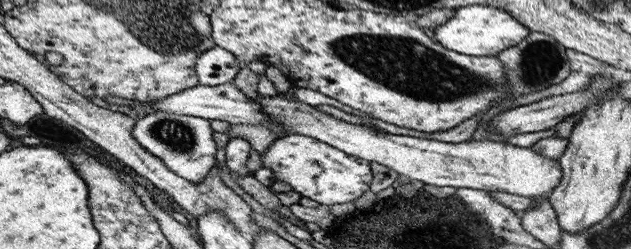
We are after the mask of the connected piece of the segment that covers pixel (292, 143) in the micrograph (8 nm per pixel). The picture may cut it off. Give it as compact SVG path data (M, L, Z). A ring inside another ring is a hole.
M286 134L274 140L262 153L261 167L268 168L275 180L288 184L300 196L322 205L352 202L369 190L372 171L368 162L346 154L307 135Z

